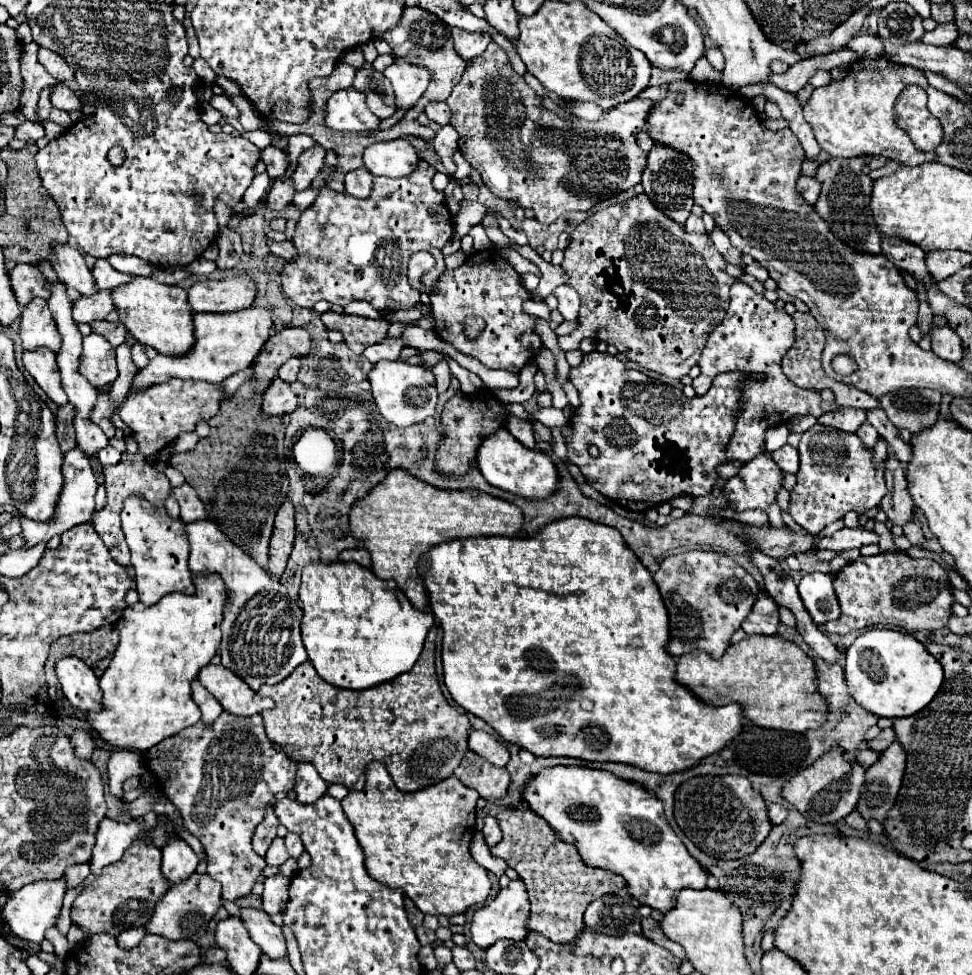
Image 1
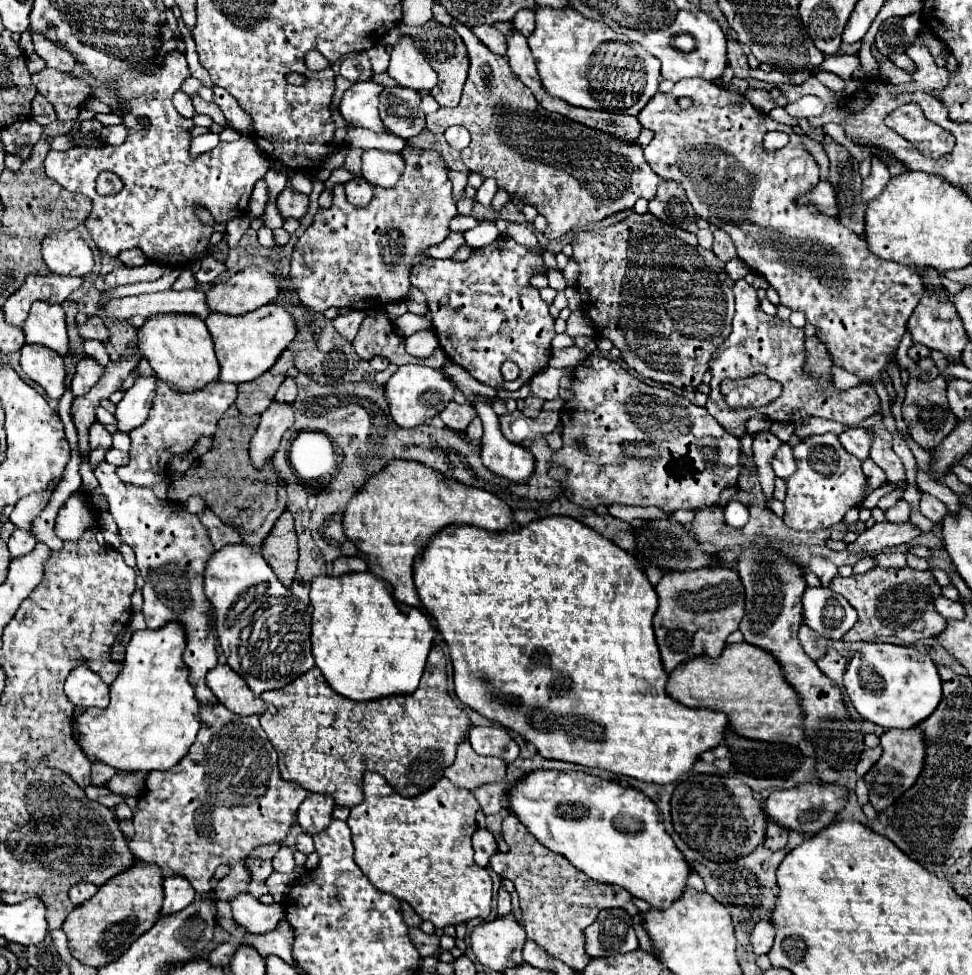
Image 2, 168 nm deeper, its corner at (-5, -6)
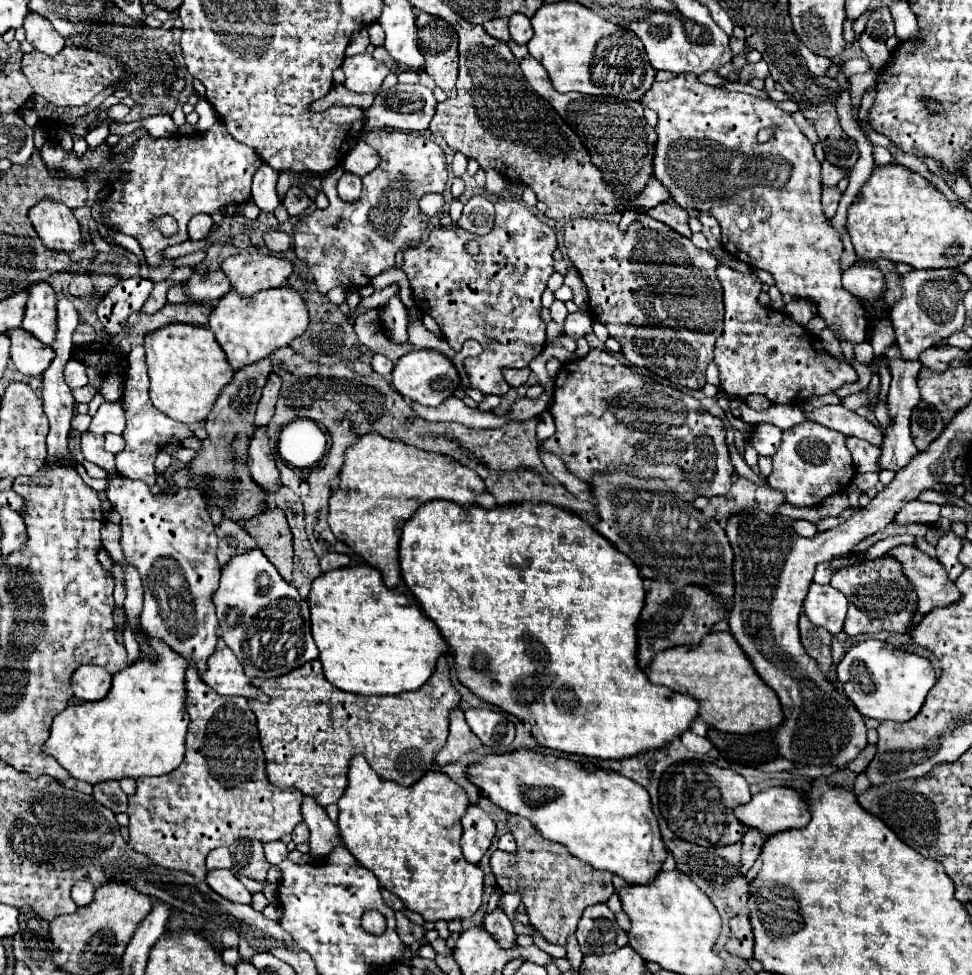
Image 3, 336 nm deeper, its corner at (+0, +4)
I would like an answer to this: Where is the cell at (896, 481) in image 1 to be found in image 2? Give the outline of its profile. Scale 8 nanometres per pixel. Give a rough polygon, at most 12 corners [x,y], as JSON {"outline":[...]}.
{"outline":[[874,433],[872,461],[888,483],[904,483],[904,465],[890,441]]}

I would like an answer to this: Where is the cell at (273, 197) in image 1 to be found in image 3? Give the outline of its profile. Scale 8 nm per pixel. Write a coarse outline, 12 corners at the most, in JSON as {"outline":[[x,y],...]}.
{"outline":[[291,187],[283,205],[297,217],[311,205],[311,199],[299,187]]}

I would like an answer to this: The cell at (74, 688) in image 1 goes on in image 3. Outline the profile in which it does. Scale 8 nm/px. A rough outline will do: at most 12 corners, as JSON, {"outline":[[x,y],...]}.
{"outline":[[83,665],[71,677],[73,695],[99,701],[111,687],[103,667]]}

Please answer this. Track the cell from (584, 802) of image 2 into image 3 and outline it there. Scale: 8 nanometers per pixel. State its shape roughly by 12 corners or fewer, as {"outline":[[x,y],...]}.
{"outline":[[529,749],[469,777],[629,885],[667,849],[639,783]]}

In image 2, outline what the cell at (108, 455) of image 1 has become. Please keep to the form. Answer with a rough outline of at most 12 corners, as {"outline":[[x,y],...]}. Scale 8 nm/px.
{"outline":[[118,449],[106,451],[106,461],[126,465],[128,453]]}

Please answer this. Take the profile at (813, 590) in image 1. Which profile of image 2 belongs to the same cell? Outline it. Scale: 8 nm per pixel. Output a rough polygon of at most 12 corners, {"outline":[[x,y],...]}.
{"outline":[[808,587],[804,623],[842,639],[856,623],[854,607],[828,587]]}

